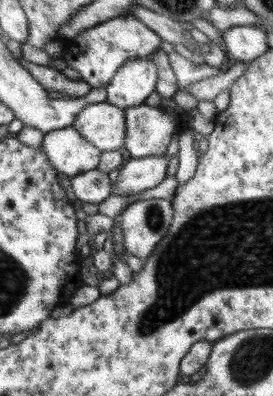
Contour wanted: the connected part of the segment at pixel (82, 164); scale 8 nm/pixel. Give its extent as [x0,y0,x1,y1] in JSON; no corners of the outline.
[41,126,102,178]

